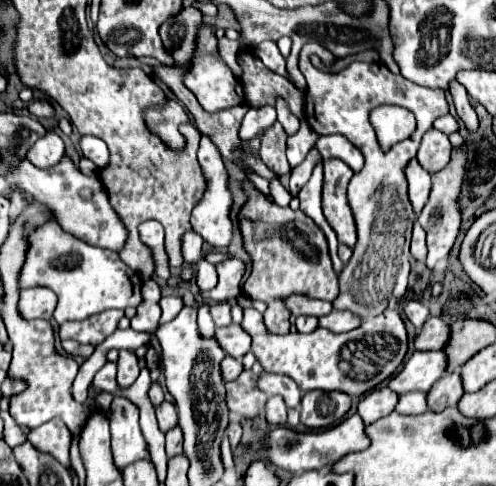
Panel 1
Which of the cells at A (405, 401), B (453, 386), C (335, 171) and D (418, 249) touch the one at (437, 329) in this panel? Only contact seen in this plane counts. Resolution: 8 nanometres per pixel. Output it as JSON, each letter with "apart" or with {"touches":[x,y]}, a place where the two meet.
{"A":"apart","B":"apart","C":"apart","D":"apart"}

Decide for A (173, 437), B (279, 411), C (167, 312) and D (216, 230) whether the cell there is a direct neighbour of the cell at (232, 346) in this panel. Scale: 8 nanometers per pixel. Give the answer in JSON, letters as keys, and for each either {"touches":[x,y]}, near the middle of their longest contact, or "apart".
{"A":"apart","B":"apart","C":"apart","D":"apart"}

